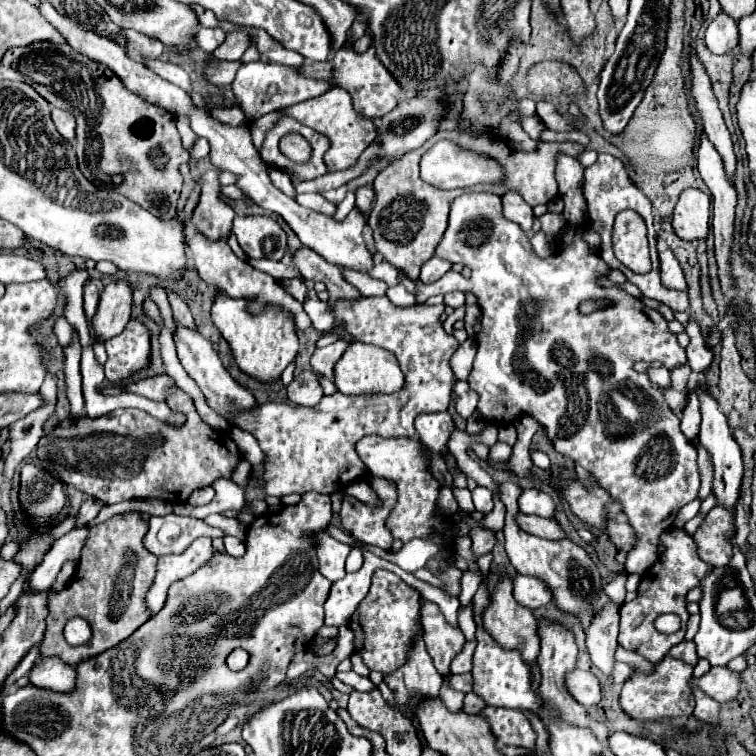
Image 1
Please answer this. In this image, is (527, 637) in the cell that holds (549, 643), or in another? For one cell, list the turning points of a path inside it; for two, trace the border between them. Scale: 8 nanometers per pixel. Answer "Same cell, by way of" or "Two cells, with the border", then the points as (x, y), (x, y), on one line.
Two cells, with the border (537, 622), (537, 630), (540, 642), (537, 662), (539, 670), (542, 672), (542, 680), (539, 680), (539, 687), (537, 688), (537, 690)

